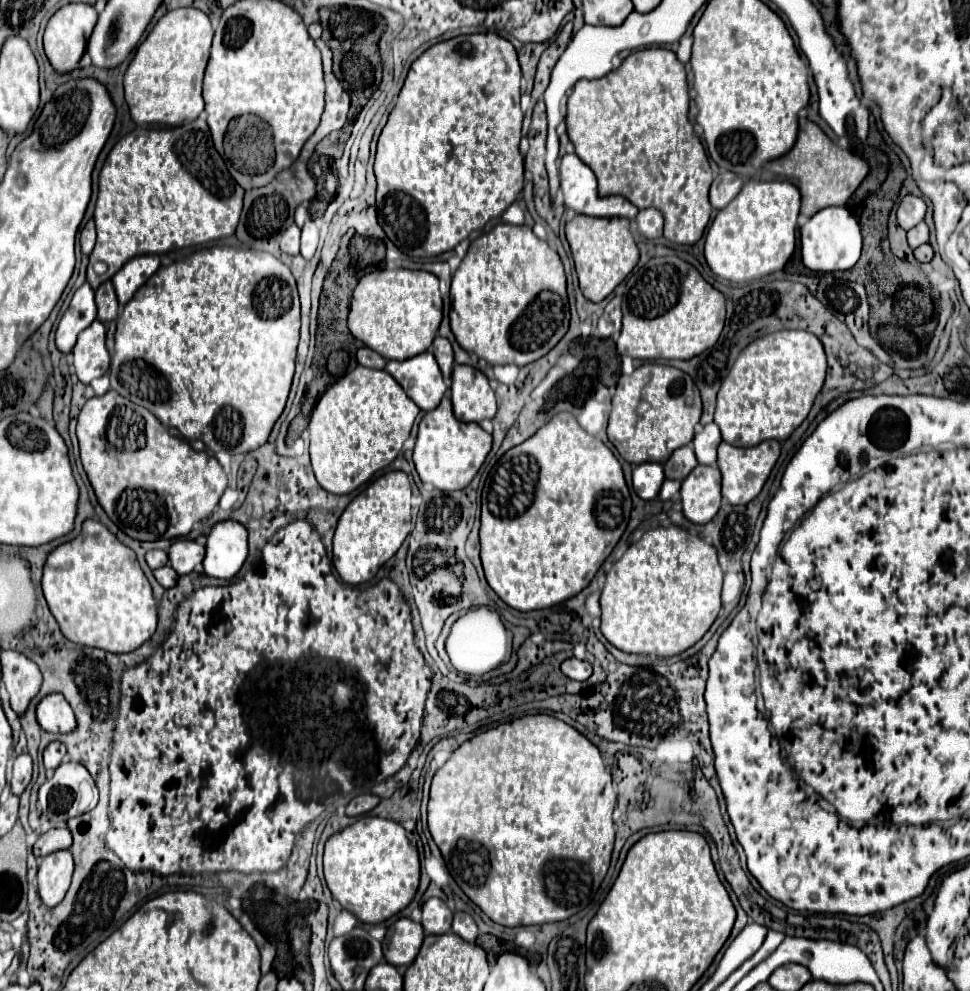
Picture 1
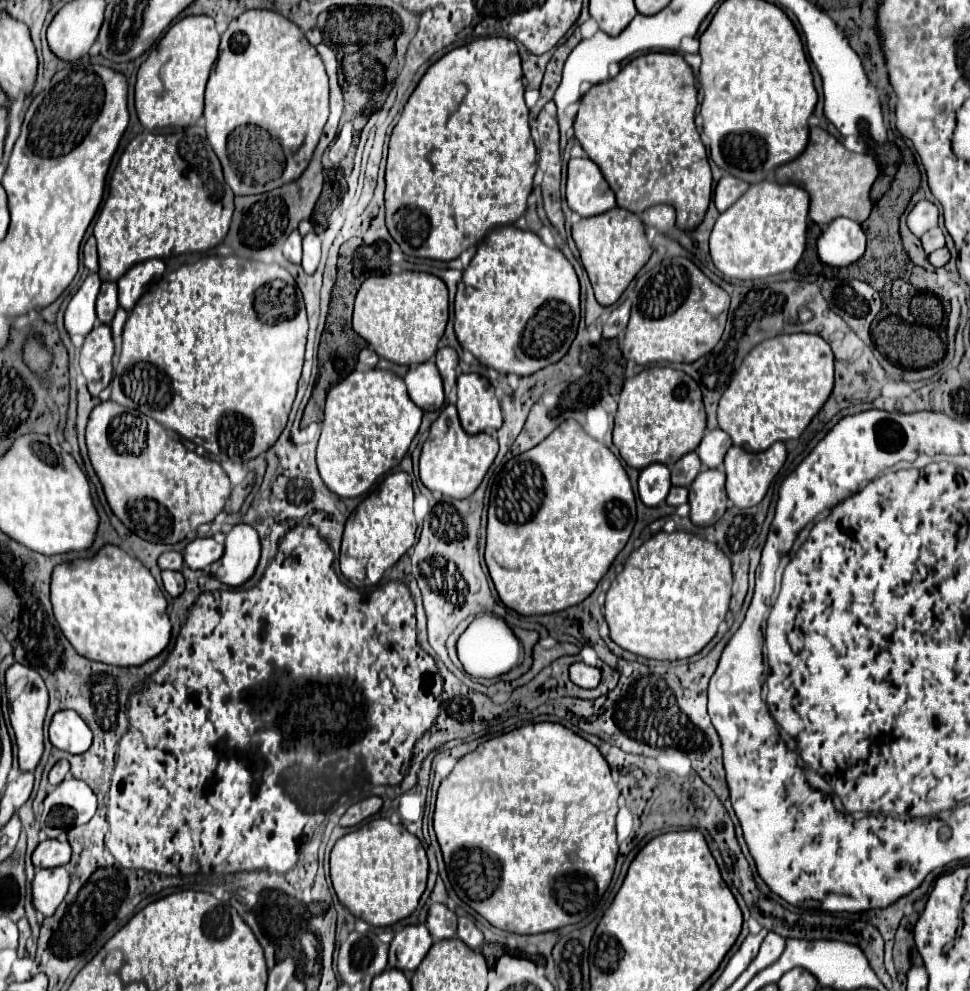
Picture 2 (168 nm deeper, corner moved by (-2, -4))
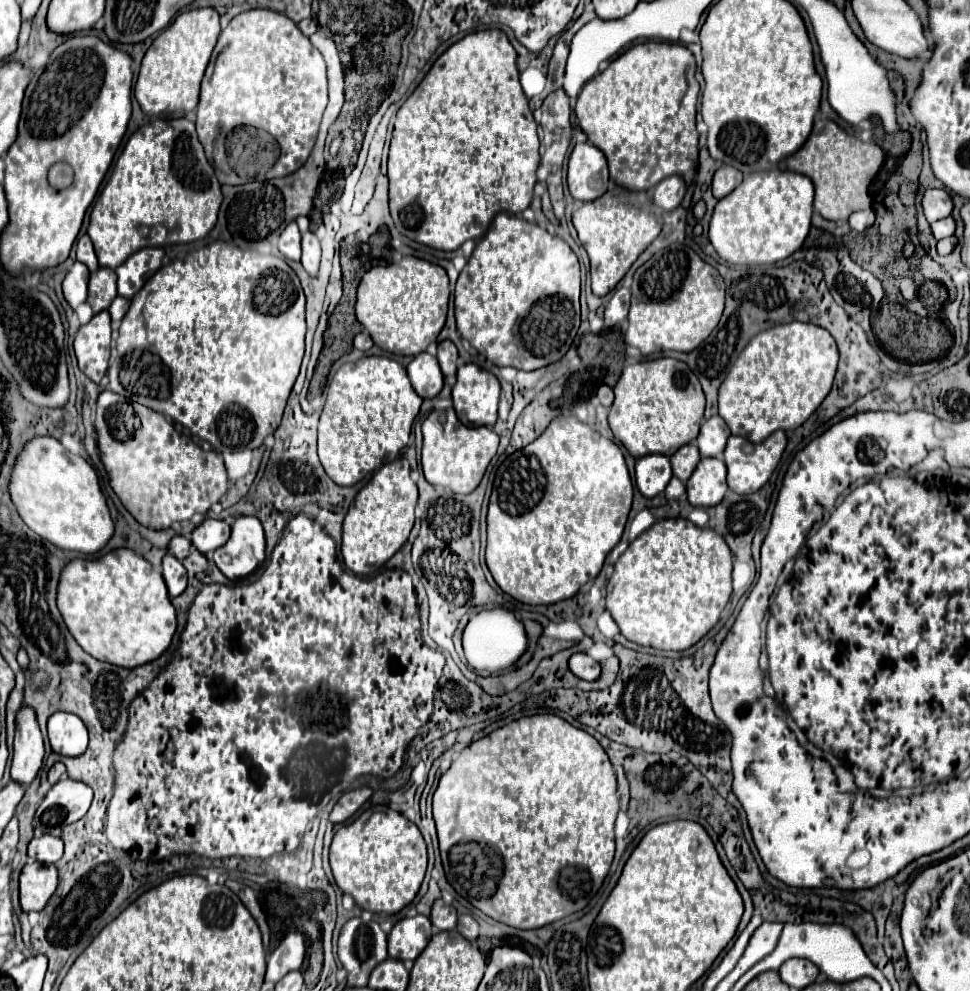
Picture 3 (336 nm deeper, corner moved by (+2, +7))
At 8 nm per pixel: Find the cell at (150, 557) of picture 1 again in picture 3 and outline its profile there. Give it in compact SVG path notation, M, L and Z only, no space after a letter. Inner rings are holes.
M174 537L170 543L168 543L168 553L172 553L174 557L178 557L180 561L190 553L190 547L192 547L192 543L190 543L190 539L186 539L186 537Z

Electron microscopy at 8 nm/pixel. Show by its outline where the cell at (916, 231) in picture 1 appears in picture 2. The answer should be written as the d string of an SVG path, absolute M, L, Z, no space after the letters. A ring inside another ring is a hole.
M932 228L932 230L926 232L920 240L922 240L922 246L924 246L926 254L930 254L930 252L934 252L934 250L938 250L938 248L944 248L944 244L946 244L944 232L942 232L940 228Z

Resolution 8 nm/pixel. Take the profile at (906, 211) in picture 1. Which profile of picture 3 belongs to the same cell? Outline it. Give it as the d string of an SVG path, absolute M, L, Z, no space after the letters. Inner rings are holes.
M928 189L922 197L922 211L928 223L934 223L952 213L952 199L946 189Z

